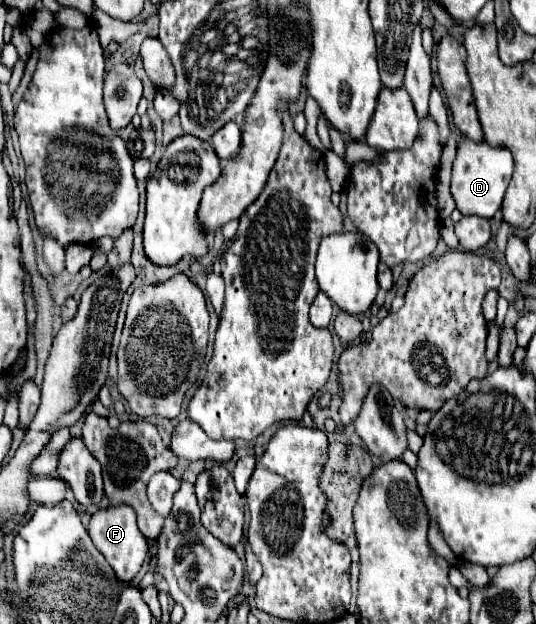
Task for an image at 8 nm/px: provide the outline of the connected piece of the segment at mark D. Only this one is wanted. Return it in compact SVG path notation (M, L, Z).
M462 137L458 143L458 153L452 165L452 197L462 215L478 215L490 219L502 205L506 187L512 177L512 153L508 147L492 147L486 141L468 141Z

